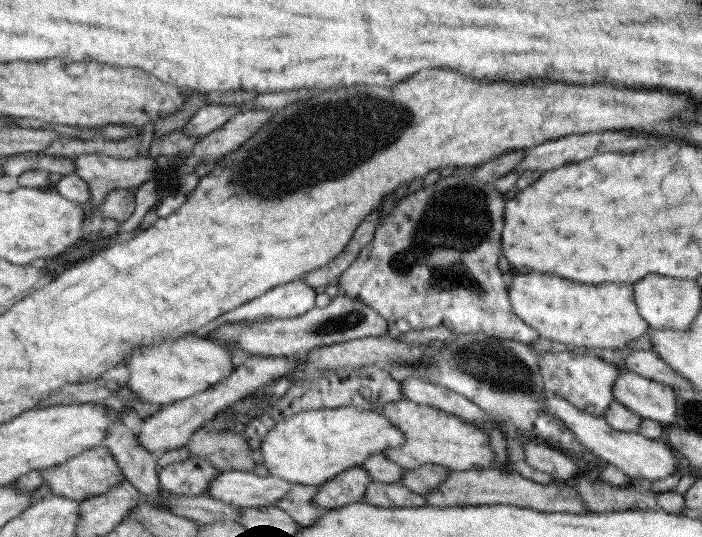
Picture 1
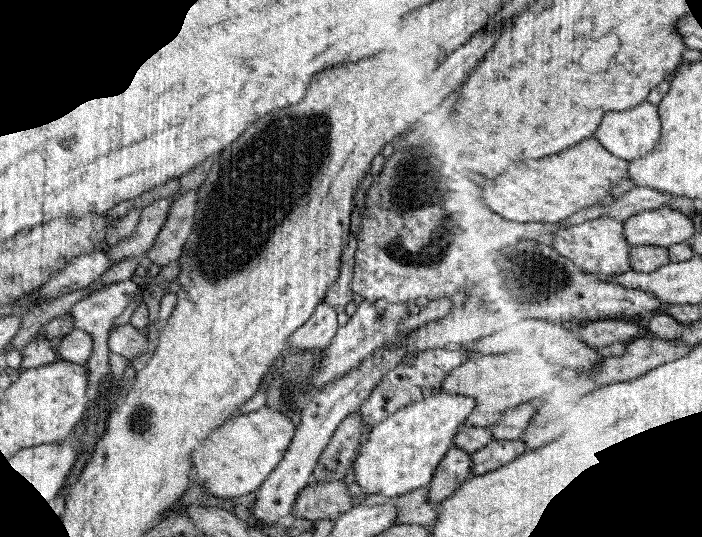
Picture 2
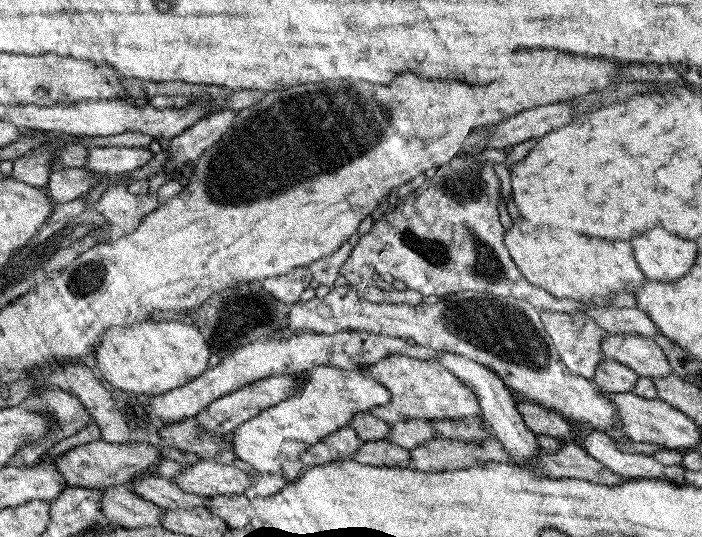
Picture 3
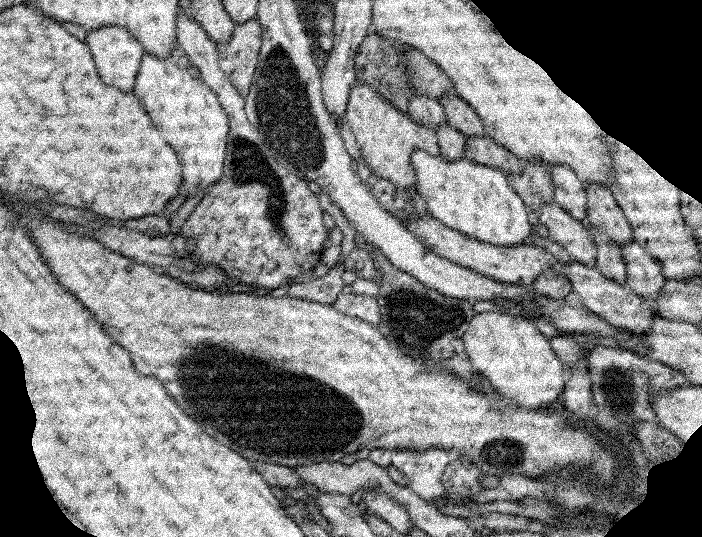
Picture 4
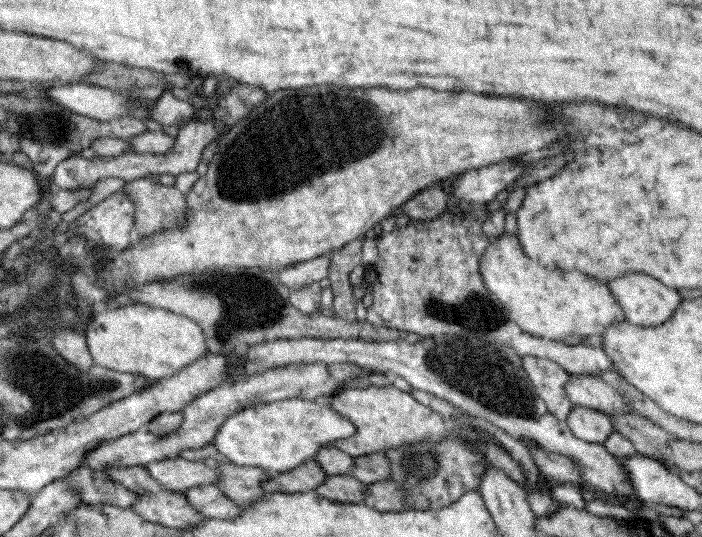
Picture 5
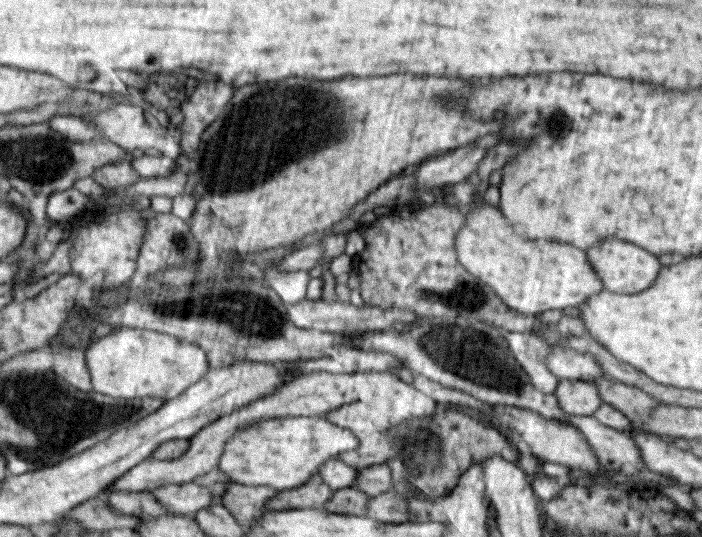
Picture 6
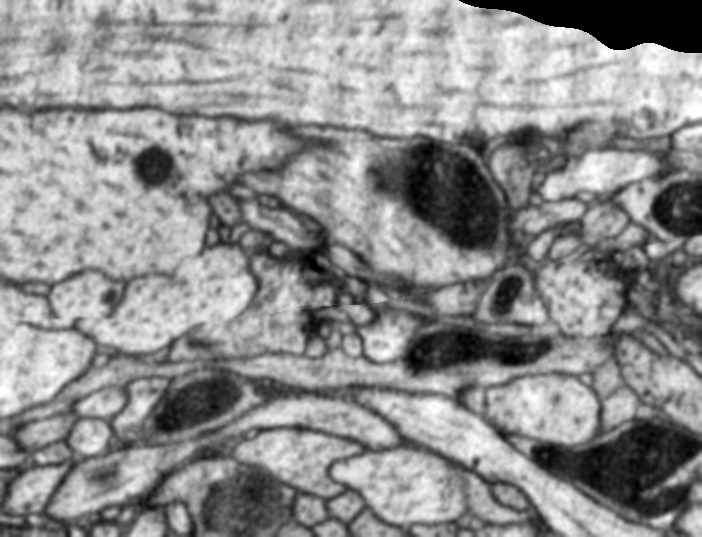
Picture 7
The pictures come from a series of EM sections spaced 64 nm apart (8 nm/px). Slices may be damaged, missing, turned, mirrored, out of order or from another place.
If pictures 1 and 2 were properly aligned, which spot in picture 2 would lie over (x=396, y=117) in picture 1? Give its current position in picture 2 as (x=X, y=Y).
(x=318, y=122)

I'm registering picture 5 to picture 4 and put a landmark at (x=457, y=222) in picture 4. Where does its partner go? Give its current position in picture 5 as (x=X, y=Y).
(x=286, y=408)

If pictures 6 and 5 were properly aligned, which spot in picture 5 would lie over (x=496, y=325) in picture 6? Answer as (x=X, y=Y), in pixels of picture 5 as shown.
(x=506, y=345)

